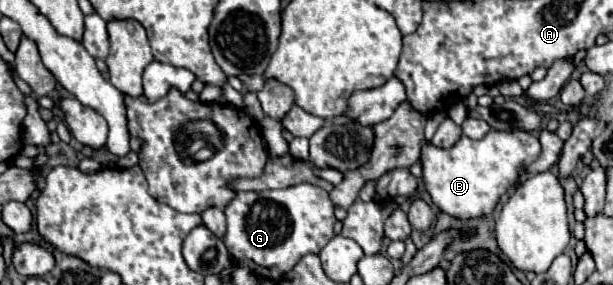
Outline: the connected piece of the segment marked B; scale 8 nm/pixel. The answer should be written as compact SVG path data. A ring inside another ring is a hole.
M490 130L482 140L462 136L452 148L436 148L430 142L422 144L422 182L432 196L432 202L446 214L458 220L488 216L494 212L500 198L518 182L518 174L540 156L540 142L526 130L502 132Z

